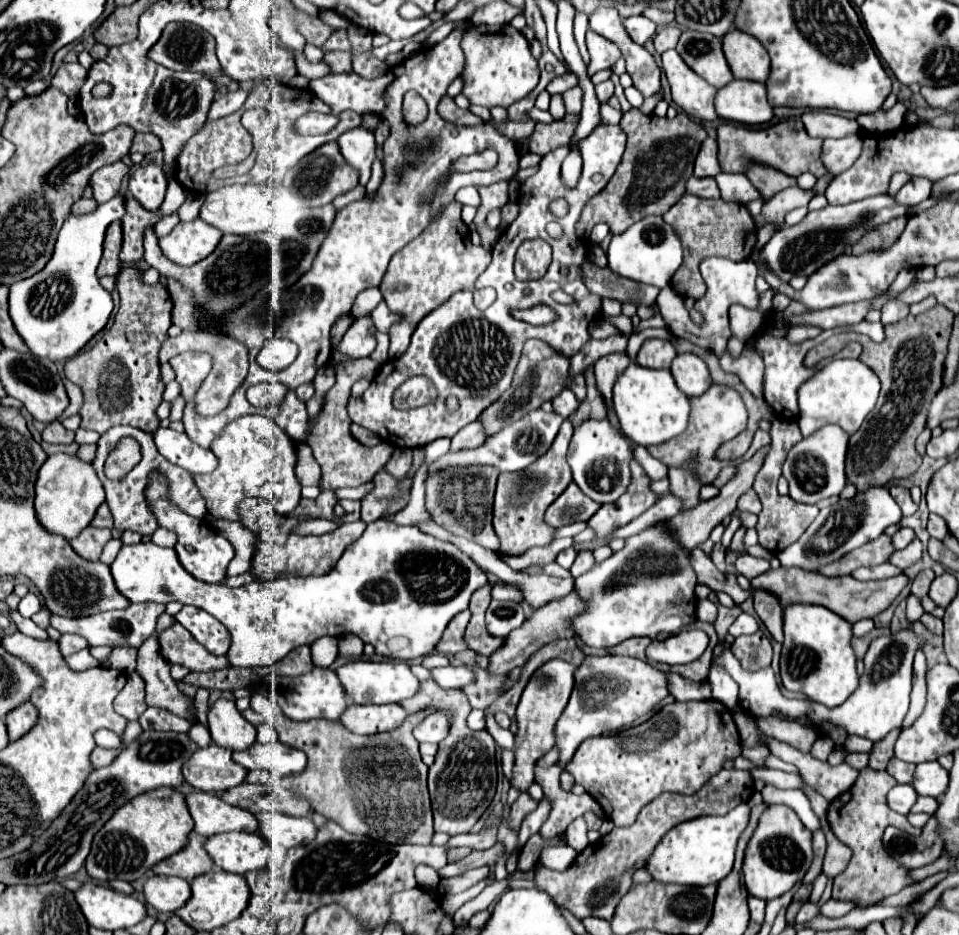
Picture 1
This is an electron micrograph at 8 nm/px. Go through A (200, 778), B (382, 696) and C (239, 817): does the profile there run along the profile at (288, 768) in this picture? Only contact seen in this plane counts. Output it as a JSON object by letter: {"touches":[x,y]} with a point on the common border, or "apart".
{"A":{"touches":[238,762]},"B":"apart","C":"apart"}

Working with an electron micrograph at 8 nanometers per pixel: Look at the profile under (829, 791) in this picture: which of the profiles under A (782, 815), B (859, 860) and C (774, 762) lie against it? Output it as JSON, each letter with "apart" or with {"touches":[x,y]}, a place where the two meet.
{"A":"apart","B":{"touches":[848,789]},"C":{"touches":[786,761]}}

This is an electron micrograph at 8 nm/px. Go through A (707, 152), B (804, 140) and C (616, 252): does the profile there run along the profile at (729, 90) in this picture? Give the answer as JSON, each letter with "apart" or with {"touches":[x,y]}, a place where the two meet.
{"A":"apart","B":{"touches":[734,121]},"C":"apart"}

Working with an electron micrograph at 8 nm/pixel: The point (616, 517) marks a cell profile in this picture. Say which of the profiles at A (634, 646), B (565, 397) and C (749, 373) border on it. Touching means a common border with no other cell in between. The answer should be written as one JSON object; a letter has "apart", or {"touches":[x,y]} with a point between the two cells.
{"A":"apart","B":"apart","C":"apart"}

